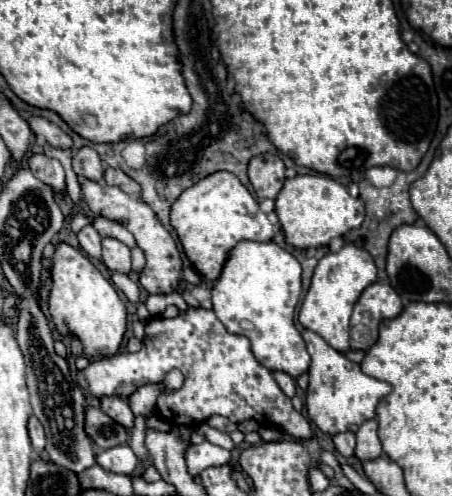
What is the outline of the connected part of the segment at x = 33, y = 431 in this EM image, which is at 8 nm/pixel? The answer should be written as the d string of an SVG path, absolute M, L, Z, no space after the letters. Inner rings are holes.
M31 416L27 428L29 428L29 438L31 438L31 444L33 444L33 450L37 454L41 454L43 448L45 448L45 432L43 432L41 422L35 416Z

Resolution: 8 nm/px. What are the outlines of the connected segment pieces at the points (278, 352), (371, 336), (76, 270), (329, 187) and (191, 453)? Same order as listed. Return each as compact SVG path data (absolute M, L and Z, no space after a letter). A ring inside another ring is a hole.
M241 242L241 244L237 244L229 252L225 268L223 268L217 284L211 290L213 310L215 310L217 318L225 324L225 328L233 334L247 336L251 342L251 350L253 350L255 358L265 368L269 368L271 372L275 372L275 370L285 372L293 378L307 372L309 364L311 364L305 342L303 342L303 338L295 326L295 306L299 302L299 296L301 296L301 264L297 262L295 256L291 256L287 250L283 250L275 242ZM241 320L253 322L255 330L251 330L251 332L241 330L239 328Z
M371 284L363 290L351 316L351 348L369 350L377 342L377 328L383 320L401 314L401 298L391 286Z
M59 244L53 258L51 268L53 288L49 296L49 312L53 322L61 334L75 334L85 348L89 358L105 358L113 356L121 342L127 328L127 310L121 302L117 290L103 278L103 274L69 244Z
M303 174L287 178L275 200L275 212L285 232L287 244L303 250L327 246L331 238L343 236L349 230L359 228L365 218L363 200L351 198L343 184L323 174Z
M201 442L201 444L191 444L187 450L187 468L191 476L201 474L205 468L211 466L225 466L231 460L231 452L215 446L211 442Z

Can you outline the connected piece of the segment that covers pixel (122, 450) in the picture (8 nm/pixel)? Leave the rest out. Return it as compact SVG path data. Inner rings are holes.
M127 444L109 448L97 456L97 464L103 470L123 474L123 476L131 476L133 470L137 468L137 462L139 462L139 458L135 456L135 452Z

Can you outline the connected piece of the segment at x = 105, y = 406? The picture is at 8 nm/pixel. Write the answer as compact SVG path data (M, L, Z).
M105 396L105 398L101 398L101 410L107 416L113 416L113 420L123 424L127 430L133 428L133 412L131 412L127 400L121 400L117 396Z

